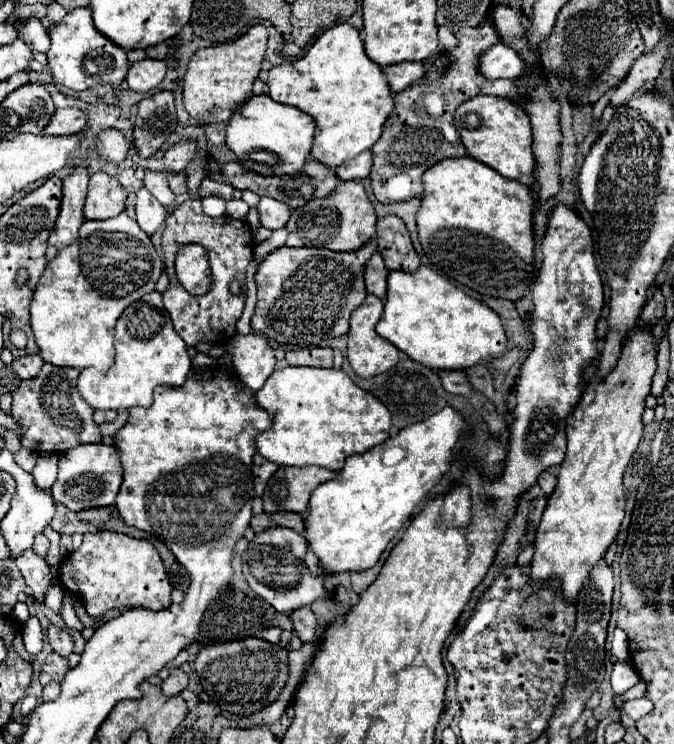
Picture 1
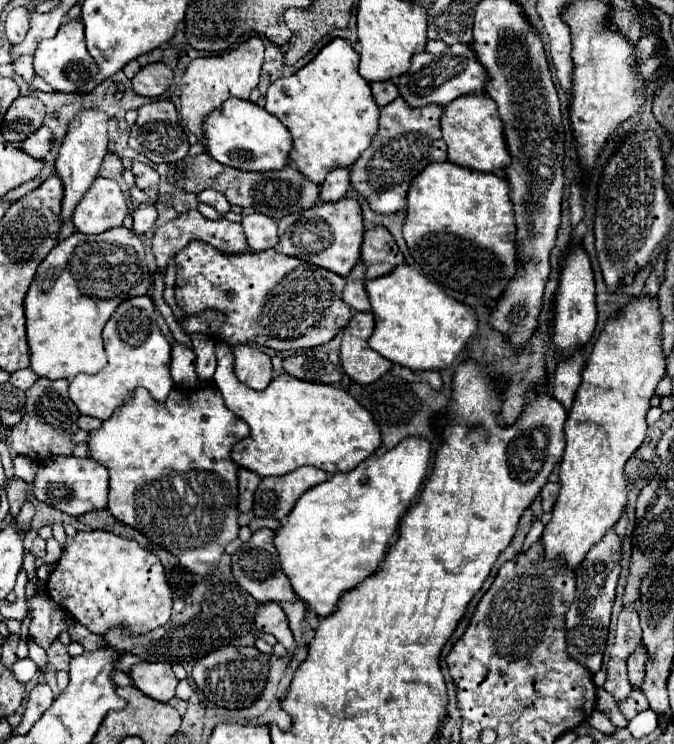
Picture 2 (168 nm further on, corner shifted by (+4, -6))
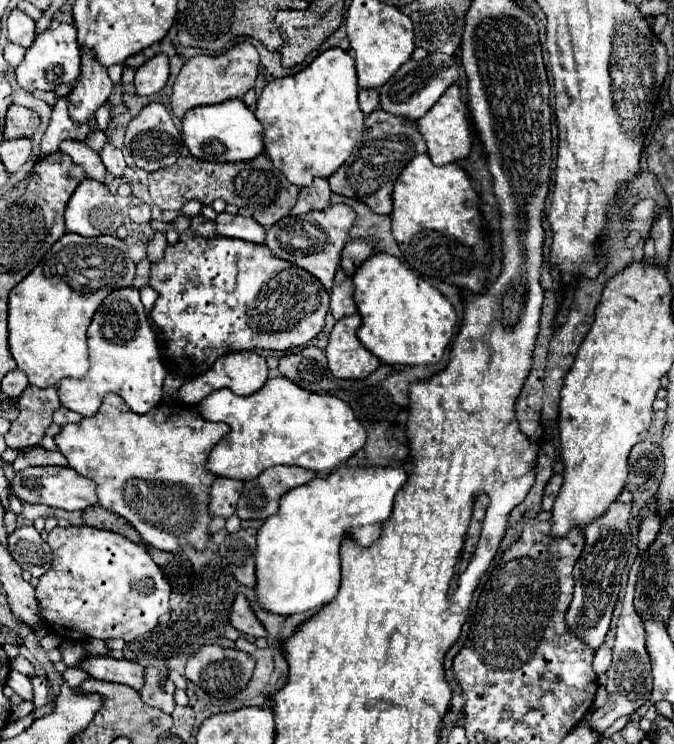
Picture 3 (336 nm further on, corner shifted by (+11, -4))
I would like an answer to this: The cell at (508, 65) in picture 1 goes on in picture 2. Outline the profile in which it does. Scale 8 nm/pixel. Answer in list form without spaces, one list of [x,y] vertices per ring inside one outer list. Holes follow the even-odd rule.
[[[451,45],[447,51],[443,51],[441,55],[433,55],[433,53],[417,53],[411,59],[411,67],[409,71],[395,79],[395,83],[399,81],[399,95],[411,105],[411,107],[423,107],[429,103],[437,103],[437,105],[449,105],[451,101],[469,95],[469,93],[485,93],[485,85],[489,81],[489,73],[487,69],[479,63],[475,51],[471,45]]]

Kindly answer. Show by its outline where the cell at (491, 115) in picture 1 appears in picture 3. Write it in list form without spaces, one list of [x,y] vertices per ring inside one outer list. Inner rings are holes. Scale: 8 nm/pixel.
[[[450,85],[446,93],[436,101],[436,105],[420,119],[416,121],[416,129],[426,141],[428,147],[428,157],[436,165],[446,165],[446,163],[456,163],[470,153],[470,127],[468,127],[468,105],[460,97],[458,85]]]

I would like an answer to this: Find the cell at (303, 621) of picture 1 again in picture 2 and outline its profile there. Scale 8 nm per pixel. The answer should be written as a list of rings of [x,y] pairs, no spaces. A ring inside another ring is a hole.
[[[279,603],[261,605],[255,627],[263,633],[271,633],[287,651],[295,651],[295,647],[297,647],[295,637],[293,637],[293,631],[289,627],[287,615]]]

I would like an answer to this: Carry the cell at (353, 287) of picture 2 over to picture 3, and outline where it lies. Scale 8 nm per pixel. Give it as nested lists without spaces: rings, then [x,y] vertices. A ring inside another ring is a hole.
[[[338,269],[334,277],[334,287],[330,293],[330,313],[334,315],[334,319],[356,313],[356,305],[352,301],[352,279],[342,269]]]

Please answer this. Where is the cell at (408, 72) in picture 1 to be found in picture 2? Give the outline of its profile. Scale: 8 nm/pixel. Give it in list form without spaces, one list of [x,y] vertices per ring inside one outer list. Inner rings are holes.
[[[375,81],[375,83],[371,83],[371,91],[373,91],[373,99],[377,101],[379,107],[383,107],[383,105],[391,103],[395,97],[399,97],[399,91],[393,81]]]

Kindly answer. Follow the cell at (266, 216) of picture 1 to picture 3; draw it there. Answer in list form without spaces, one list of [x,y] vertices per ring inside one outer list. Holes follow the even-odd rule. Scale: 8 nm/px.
[[[220,213],[216,217],[216,233],[224,237],[236,237],[250,243],[264,243],[264,227],[256,223],[252,217]]]

